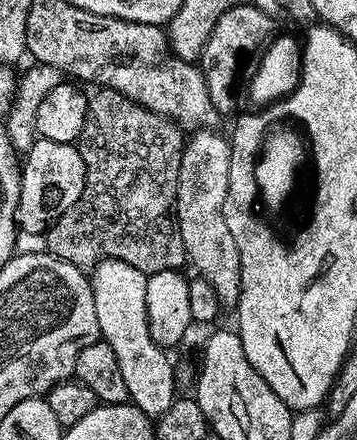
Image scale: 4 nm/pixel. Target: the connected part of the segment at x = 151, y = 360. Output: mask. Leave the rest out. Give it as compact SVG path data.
M101 258L90 270L94 292L94 312L98 312L98 328L103 342L110 344L118 359L128 393L128 402L155 420L176 401L176 374L172 371L169 351L150 336L146 320L146 284L148 275L117 258Z

